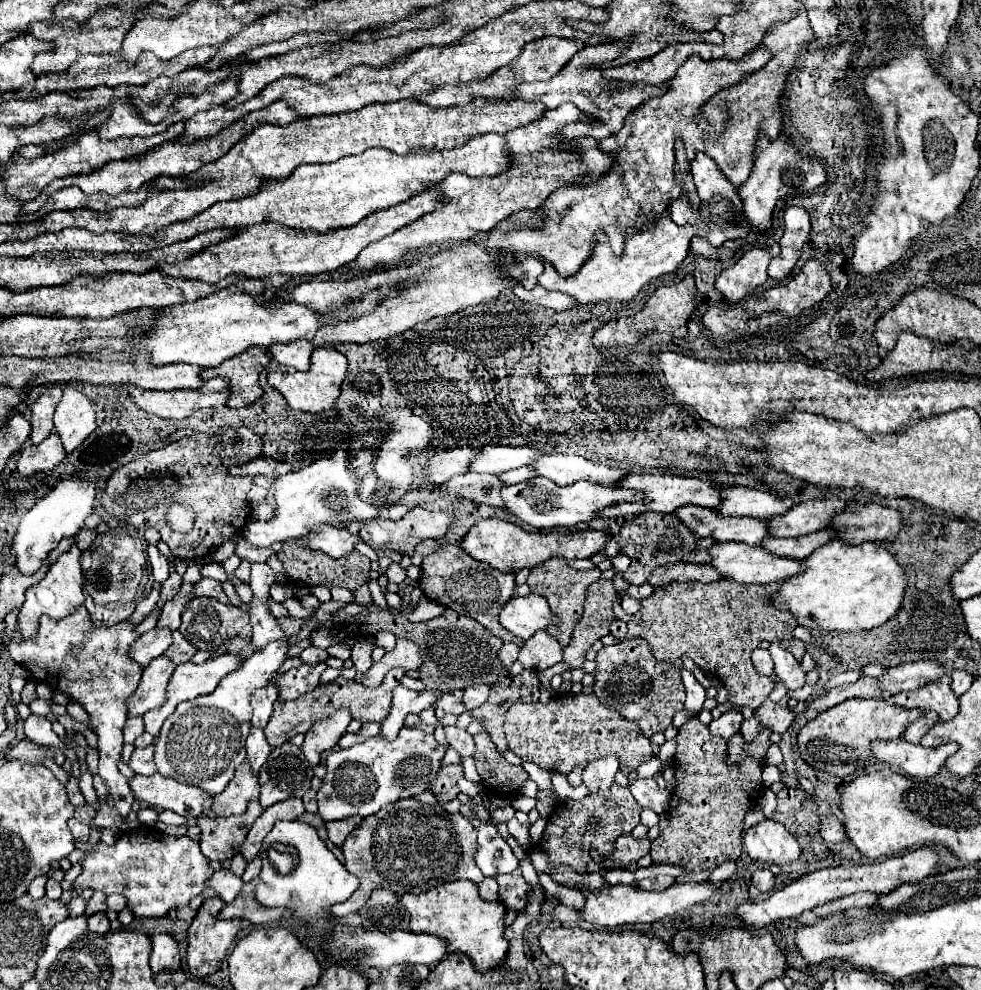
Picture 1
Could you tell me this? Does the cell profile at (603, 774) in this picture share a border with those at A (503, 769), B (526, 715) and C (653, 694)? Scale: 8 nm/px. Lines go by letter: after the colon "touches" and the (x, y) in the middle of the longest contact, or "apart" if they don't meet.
A: apart
B: touches (603, 756)
C: apart

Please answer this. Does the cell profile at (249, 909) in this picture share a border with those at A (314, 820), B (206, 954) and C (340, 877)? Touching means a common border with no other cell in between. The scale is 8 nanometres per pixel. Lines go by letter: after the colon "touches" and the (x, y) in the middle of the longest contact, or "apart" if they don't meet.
A: apart
B: touches (230, 918)
C: touches (267, 906)

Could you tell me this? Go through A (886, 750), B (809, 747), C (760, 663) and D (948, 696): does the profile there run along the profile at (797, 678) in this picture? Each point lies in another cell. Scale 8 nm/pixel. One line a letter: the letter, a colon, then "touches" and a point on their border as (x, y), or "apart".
A: apart
B: apart
C: touches (772, 660)
D: apart

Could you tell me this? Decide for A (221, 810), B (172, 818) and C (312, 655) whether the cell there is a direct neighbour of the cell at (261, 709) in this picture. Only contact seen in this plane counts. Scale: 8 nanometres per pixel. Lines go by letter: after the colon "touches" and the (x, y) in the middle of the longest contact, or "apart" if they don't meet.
A: apart
B: apart
C: apart

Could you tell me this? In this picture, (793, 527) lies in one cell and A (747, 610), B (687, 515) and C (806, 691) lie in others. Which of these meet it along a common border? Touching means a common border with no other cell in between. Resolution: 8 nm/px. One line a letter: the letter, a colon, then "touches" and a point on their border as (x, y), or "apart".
A: apart
B: touches (766, 528)
C: apart

